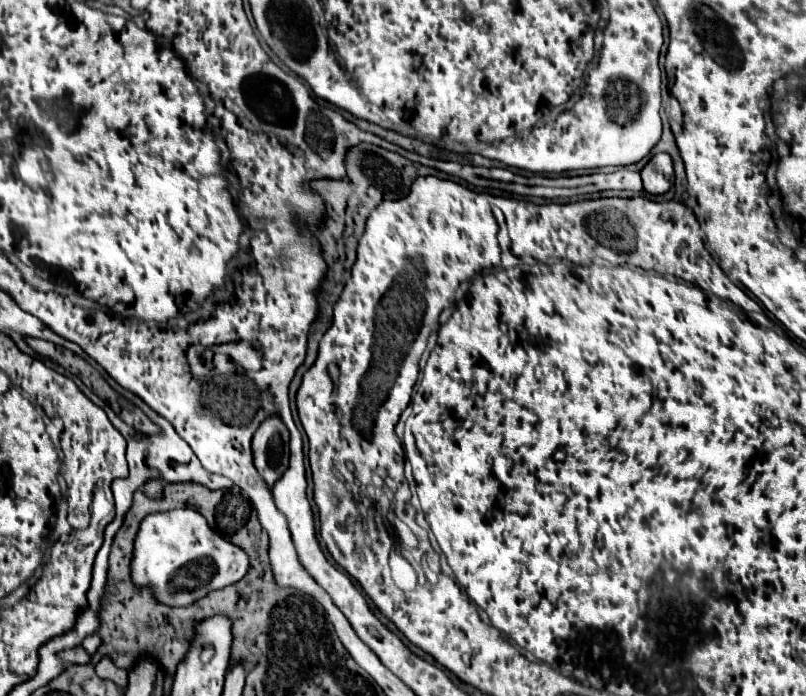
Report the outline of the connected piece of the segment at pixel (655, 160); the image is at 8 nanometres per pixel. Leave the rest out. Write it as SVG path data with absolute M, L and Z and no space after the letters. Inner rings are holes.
M655 154L641 170L643 190L649 194L665 194L673 186L673 162L669 154Z

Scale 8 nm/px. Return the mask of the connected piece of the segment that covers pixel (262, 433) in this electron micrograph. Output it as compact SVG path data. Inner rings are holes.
M277 414L265 418L257 428L253 436L253 460L267 486L273 488L289 462L289 430Z

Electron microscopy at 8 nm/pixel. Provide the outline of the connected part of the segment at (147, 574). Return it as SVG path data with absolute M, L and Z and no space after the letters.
M177 508L169 512L149 514L139 528L135 538L135 552L131 562L131 576L137 586L149 586L155 592L155 598L169 606L189 606L197 598L205 596L209 590L225 588L229 584L239 582L249 570L249 556L243 548L227 542L213 528L209 528L205 516L201 516L193 508Z

